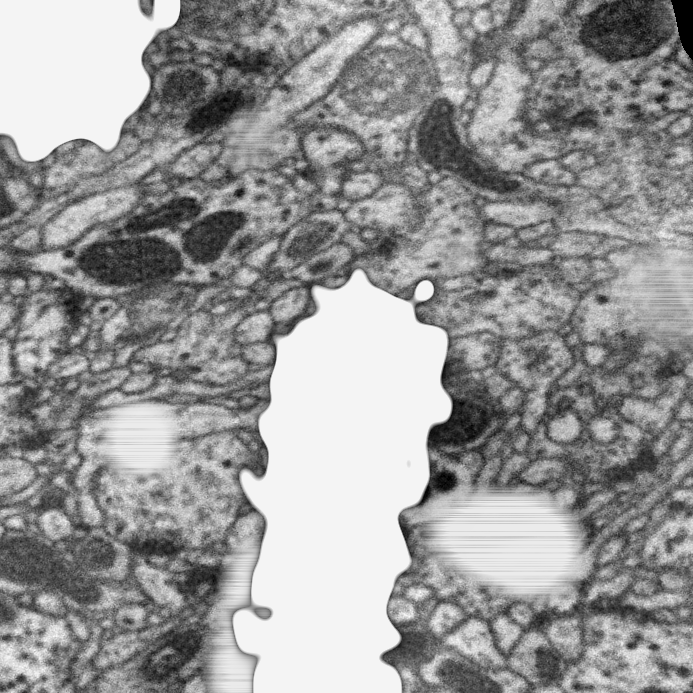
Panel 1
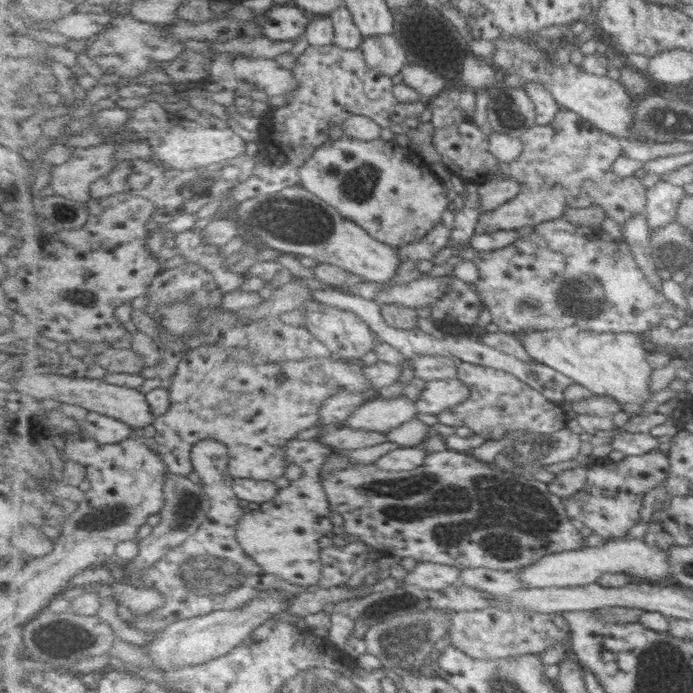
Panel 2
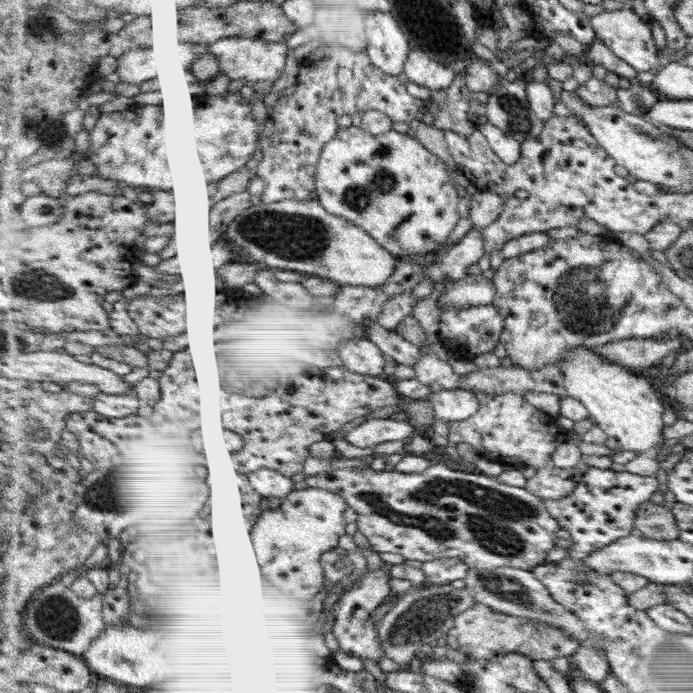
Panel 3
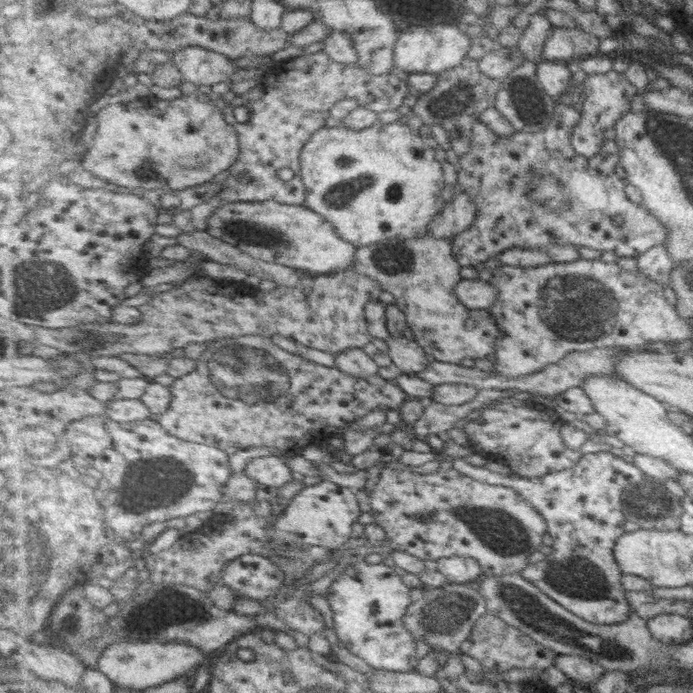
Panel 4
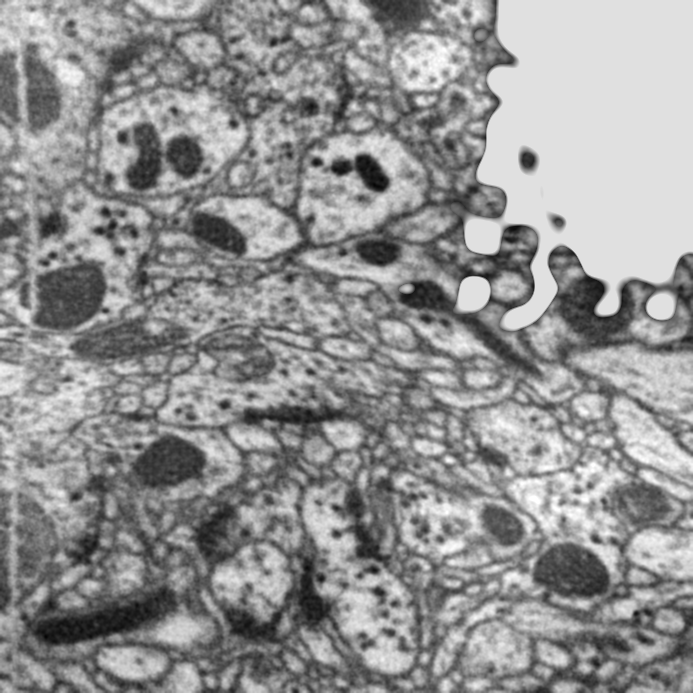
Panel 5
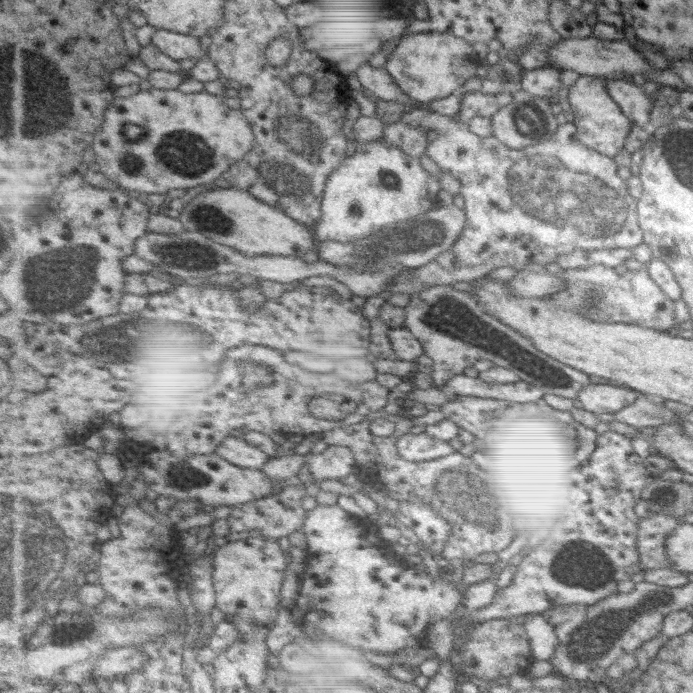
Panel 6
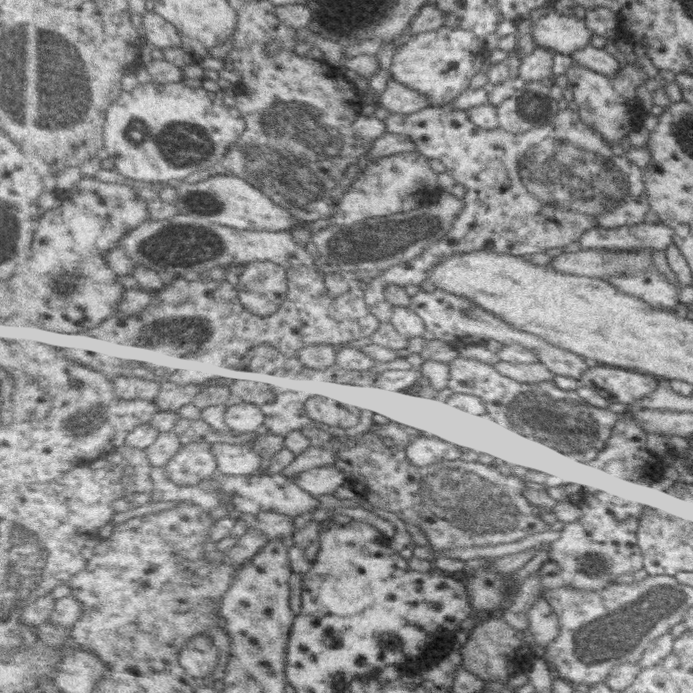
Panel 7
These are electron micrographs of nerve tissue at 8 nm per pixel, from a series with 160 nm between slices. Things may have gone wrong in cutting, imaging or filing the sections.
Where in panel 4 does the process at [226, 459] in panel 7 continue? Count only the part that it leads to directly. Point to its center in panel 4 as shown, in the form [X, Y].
[274, 472]

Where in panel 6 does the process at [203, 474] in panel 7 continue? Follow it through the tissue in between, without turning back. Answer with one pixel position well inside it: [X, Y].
[257, 389]

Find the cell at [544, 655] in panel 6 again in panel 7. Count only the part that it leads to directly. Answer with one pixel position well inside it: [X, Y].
[546, 628]

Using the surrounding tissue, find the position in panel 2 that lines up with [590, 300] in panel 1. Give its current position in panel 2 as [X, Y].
[119, 293]

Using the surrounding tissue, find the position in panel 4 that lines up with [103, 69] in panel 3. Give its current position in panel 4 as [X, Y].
[108, 60]

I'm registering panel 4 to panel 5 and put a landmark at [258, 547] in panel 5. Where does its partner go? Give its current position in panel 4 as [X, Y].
[256, 550]

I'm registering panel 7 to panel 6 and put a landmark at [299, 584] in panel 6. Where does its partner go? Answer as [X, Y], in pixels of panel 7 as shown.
[308, 600]

